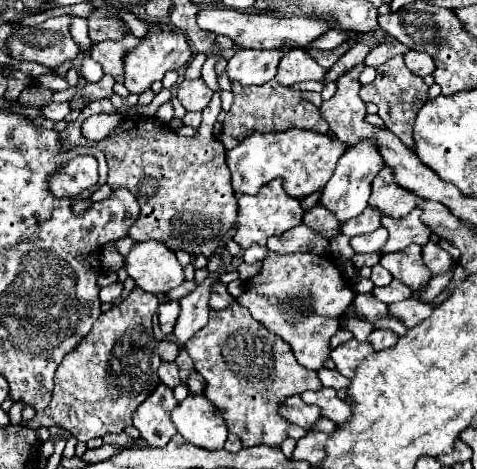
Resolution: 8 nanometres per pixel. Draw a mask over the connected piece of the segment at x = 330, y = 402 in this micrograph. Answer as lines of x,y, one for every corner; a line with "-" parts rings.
324,387
320,391
306,391
300,397
302,397
304,403
318,405
322,409
322,415
328,417
328,419
332,419
338,425
346,423
350,419
350,415
352,415
352,407
346,401
342,401
336,395
336,391
330,389
330,387

